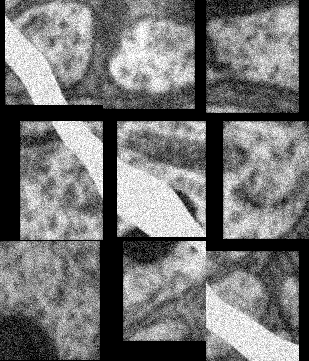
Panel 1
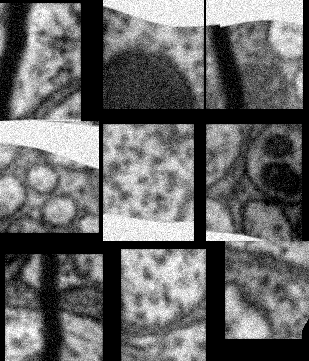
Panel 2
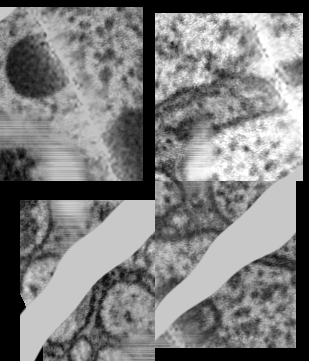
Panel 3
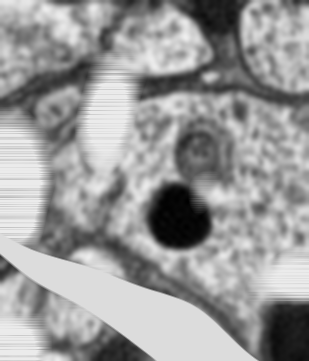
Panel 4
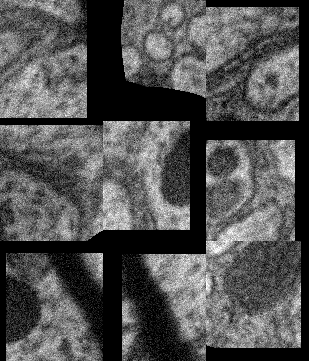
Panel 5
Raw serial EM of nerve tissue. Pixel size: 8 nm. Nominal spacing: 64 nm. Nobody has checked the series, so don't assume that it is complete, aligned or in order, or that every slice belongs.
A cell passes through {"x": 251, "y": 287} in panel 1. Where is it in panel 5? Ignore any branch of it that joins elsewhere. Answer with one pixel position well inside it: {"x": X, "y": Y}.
{"x": 106, "y": 213}

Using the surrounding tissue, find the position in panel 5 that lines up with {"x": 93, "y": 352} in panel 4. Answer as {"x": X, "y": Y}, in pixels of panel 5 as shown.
{"x": 224, "y": 263}

